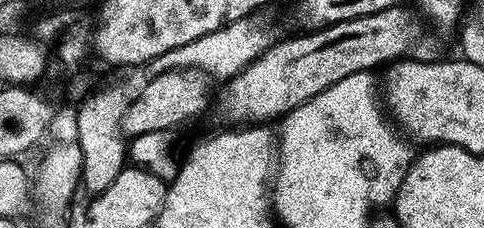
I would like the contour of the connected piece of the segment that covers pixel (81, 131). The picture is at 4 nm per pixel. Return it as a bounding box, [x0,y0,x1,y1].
[77,89,127,195]

